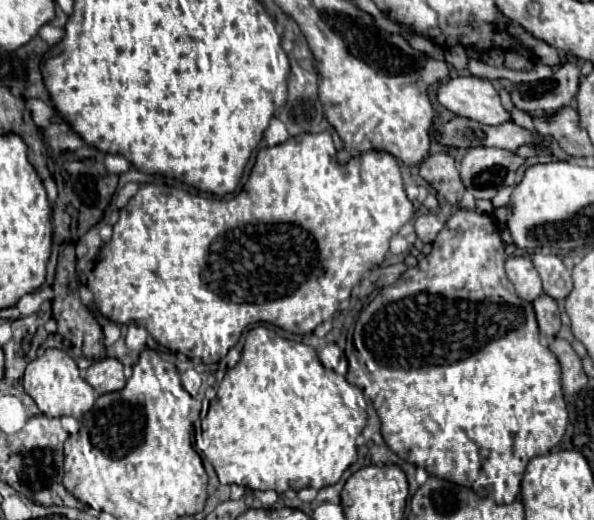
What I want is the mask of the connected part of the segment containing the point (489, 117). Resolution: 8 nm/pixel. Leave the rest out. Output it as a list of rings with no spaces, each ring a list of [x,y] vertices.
[[[456,77],[440,83],[436,93],[438,103],[454,115],[480,121],[484,125],[500,125],[510,121],[510,115],[500,105],[500,95],[488,79]]]

